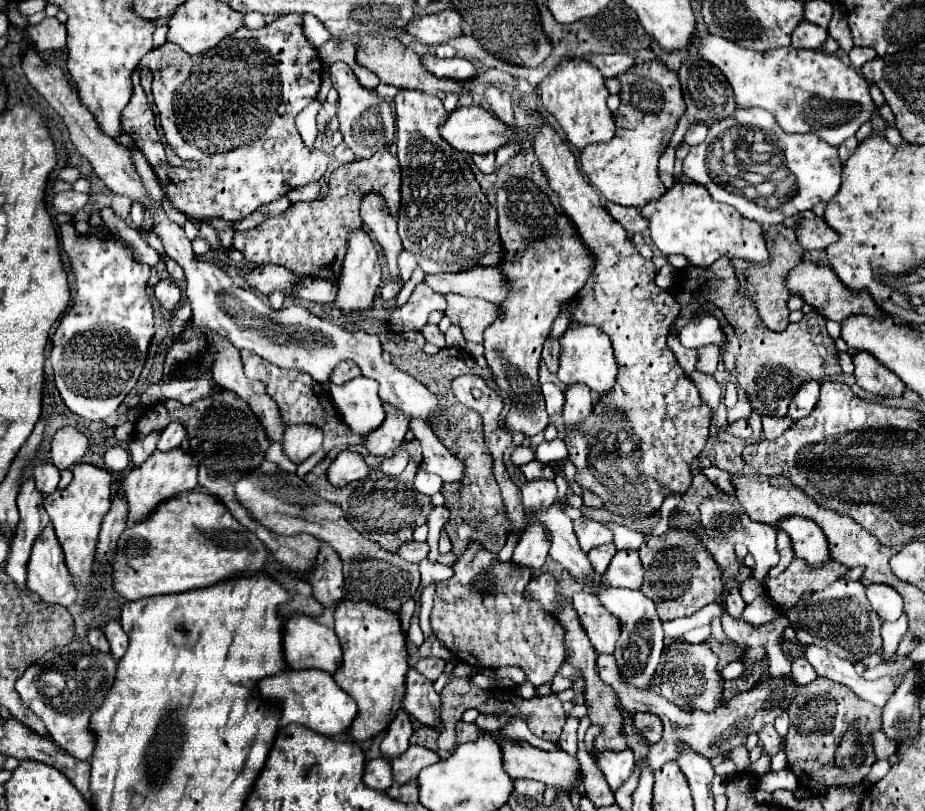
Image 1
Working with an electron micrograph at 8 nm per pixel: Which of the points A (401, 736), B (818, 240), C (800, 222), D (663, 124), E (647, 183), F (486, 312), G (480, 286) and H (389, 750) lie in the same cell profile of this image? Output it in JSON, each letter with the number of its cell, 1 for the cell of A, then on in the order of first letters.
{"A":1,"B":2,"C":2,"D":3,"E":3,"F":4,"G":5,"H":1}

